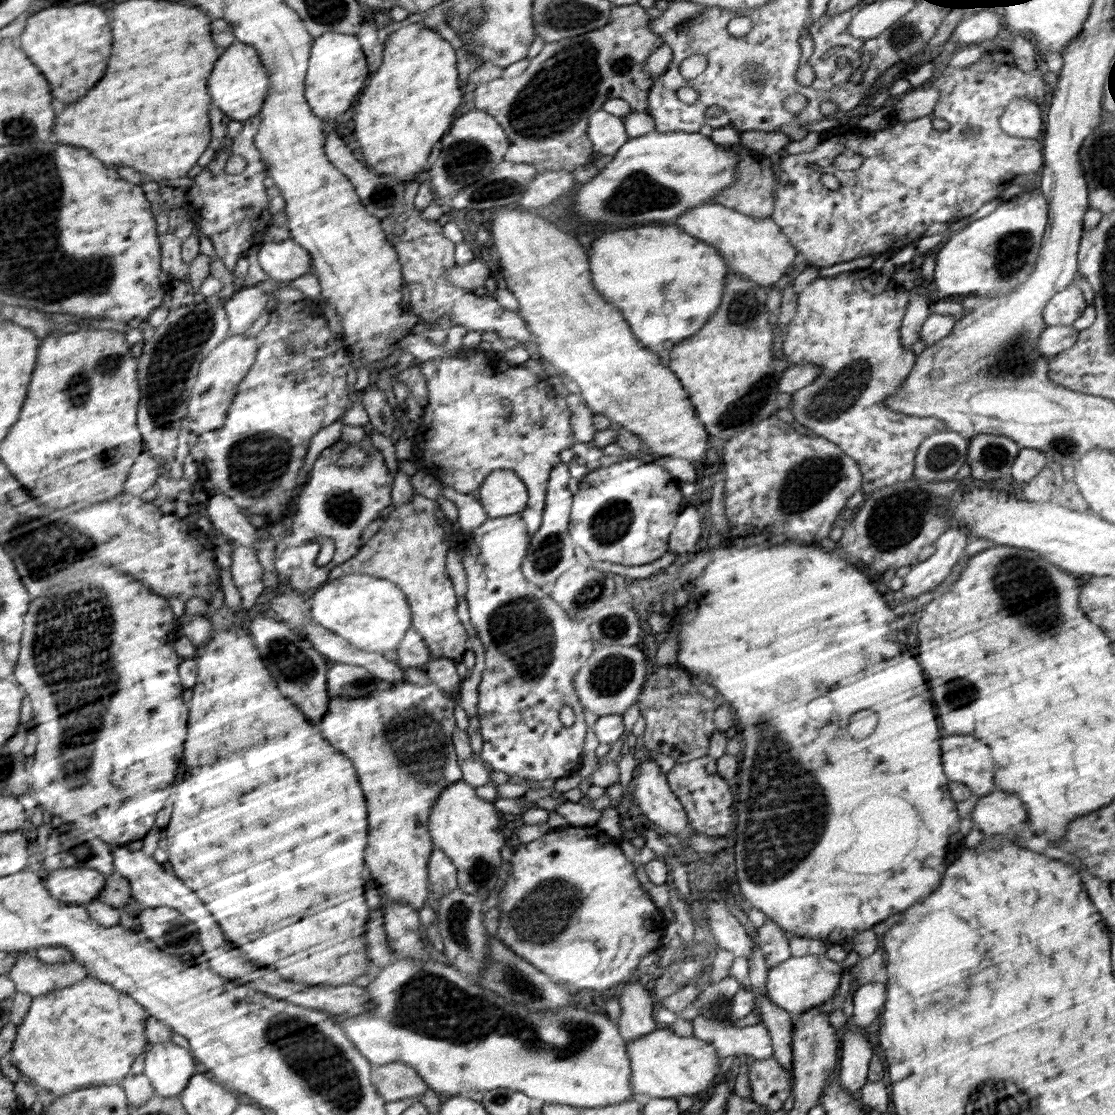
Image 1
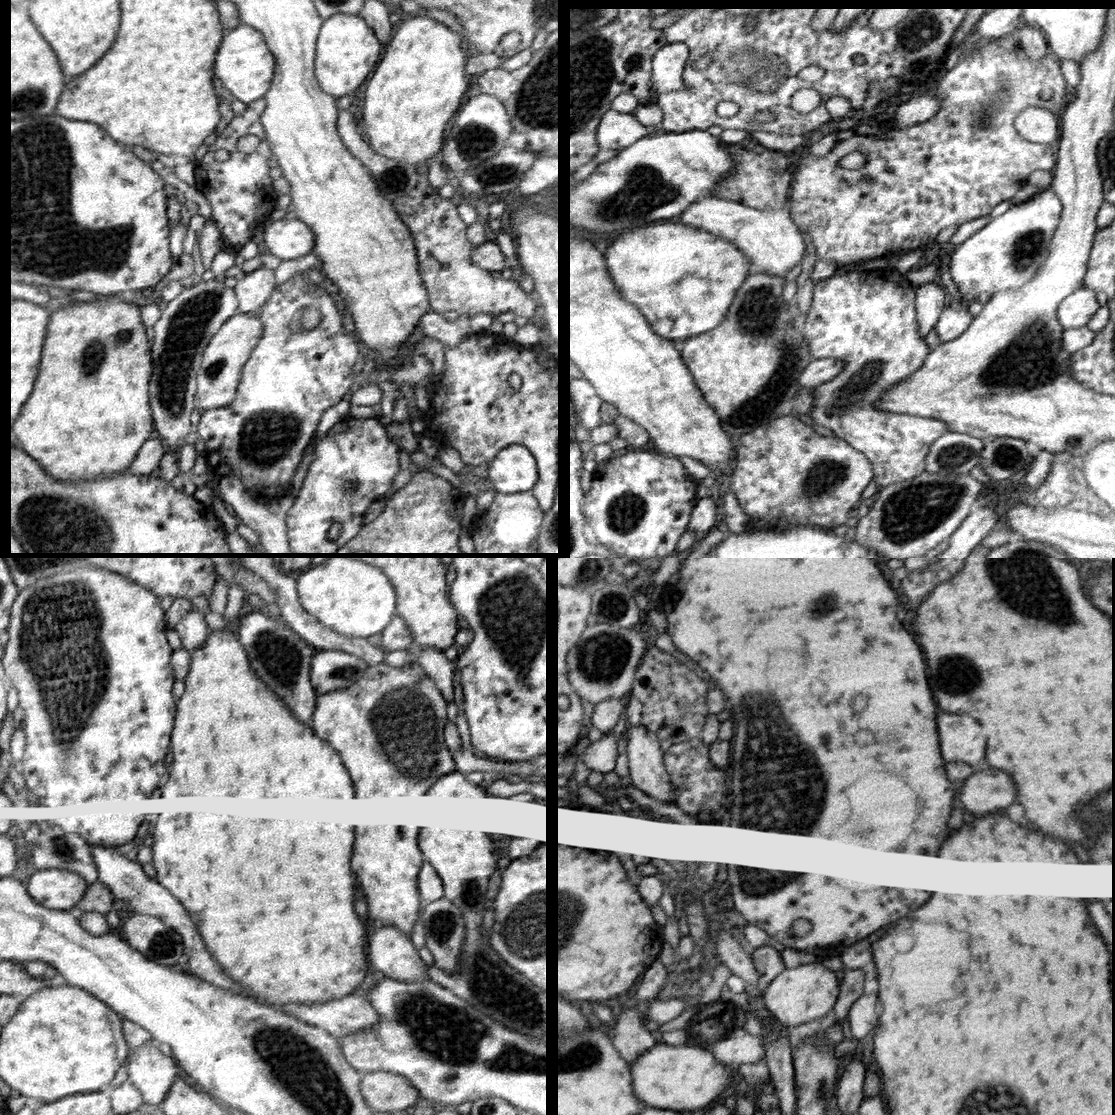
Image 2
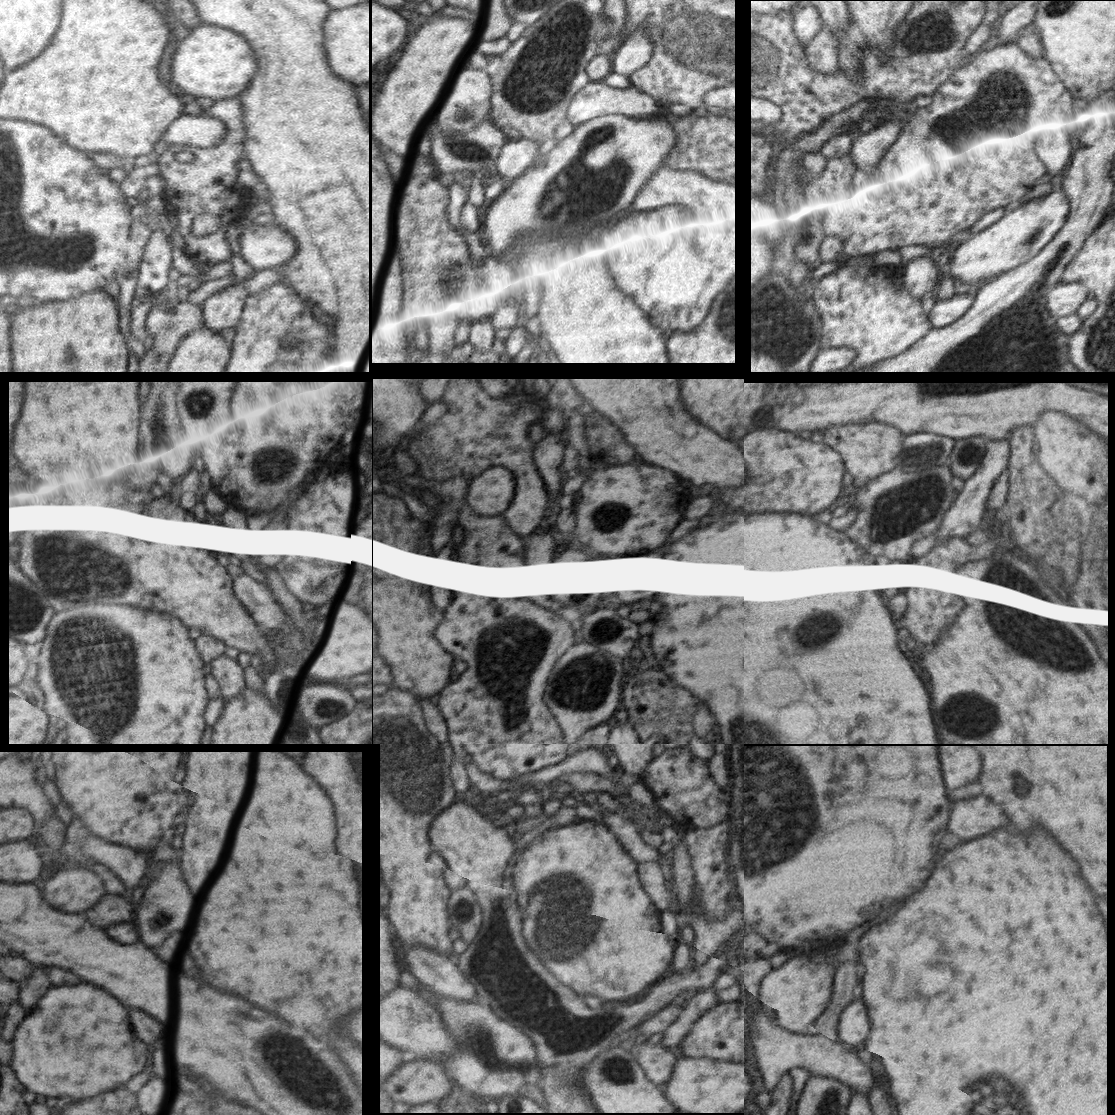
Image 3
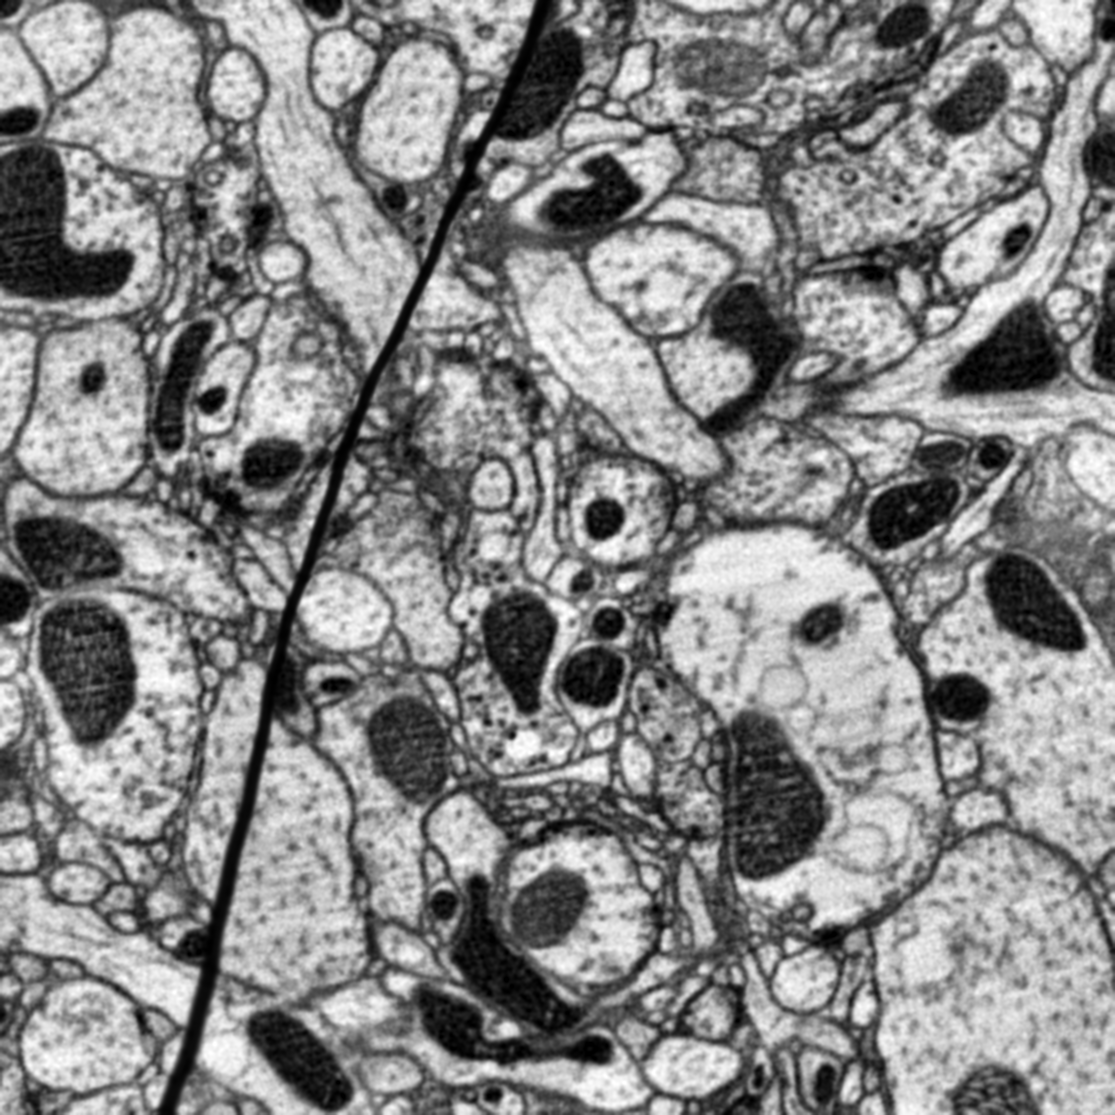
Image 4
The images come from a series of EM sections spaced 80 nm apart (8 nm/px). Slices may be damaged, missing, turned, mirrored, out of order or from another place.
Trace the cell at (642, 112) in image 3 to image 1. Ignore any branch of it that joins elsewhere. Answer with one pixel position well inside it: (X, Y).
(608, 132)

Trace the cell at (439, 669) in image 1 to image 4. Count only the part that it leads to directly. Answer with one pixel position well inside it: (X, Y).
(444, 691)

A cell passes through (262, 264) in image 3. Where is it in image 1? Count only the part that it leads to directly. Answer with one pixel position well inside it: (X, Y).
(285, 260)

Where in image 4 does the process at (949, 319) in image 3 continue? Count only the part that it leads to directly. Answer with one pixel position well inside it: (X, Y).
(939, 317)

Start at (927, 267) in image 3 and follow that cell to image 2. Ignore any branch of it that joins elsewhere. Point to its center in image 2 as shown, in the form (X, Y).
(932, 301)

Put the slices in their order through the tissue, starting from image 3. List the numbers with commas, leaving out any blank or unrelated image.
3, 4, 2, 1

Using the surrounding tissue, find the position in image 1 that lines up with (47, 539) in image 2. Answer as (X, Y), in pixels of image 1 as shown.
(36, 555)

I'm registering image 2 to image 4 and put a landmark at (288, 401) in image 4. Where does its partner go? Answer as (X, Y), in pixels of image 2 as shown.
(286, 374)

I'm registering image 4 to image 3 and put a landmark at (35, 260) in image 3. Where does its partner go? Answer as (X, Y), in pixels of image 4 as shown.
(68, 281)

